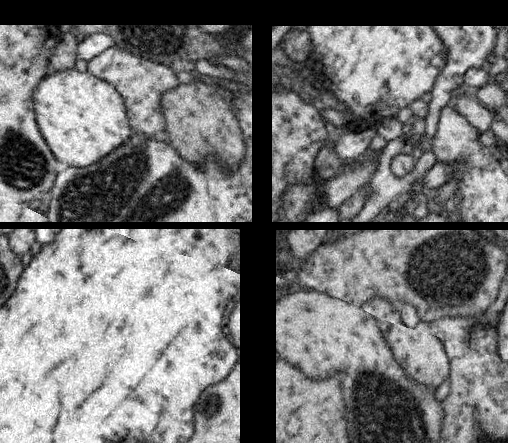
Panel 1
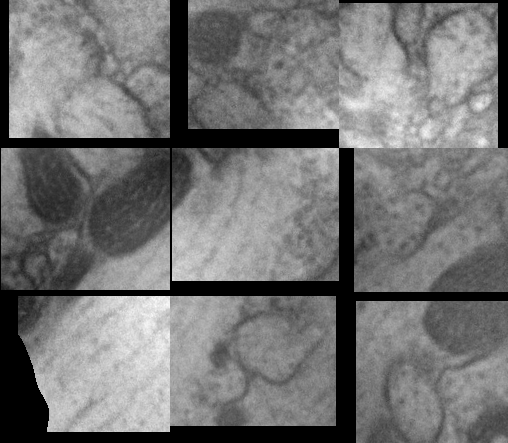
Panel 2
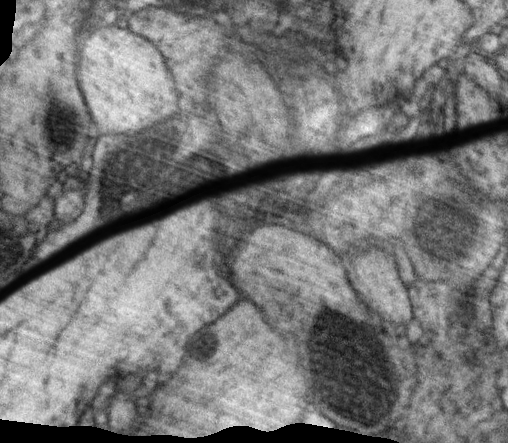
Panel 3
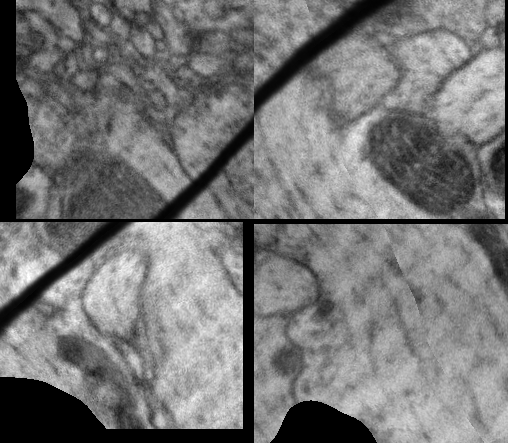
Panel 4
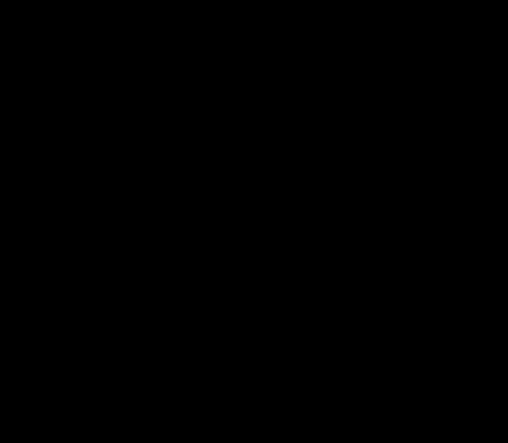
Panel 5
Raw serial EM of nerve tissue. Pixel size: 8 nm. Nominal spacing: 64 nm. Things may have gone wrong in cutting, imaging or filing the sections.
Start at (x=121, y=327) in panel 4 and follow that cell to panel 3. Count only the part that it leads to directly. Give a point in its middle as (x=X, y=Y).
(x=373, y=274)

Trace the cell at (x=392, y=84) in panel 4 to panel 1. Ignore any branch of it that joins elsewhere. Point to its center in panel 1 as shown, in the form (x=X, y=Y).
(x=196, y=105)

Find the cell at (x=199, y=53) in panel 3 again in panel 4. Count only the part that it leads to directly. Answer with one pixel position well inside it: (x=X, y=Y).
(x=430, y=59)

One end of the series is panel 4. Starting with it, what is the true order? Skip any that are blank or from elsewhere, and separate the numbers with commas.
4, 2, 1, 3

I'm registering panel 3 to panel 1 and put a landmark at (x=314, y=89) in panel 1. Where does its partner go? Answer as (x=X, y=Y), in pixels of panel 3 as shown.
(x=336, y=57)

